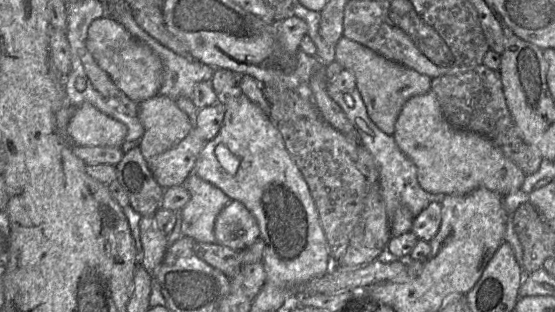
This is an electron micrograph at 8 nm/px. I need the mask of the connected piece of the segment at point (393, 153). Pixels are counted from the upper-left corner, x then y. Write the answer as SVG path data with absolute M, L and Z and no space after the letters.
M329 83L327 87L329 96L340 106L347 119L353 125L360 137L360 143L371 153L379 169L379 183L381 194L385 201L385 208L389 225L395 211L405 206L416 217L431 202L440 202L444 194L433 194L425 191L418 183L417 170L414 163L400 150L393 135L381 131L369 118L366 105L359 90L355 87L352 90L340 91Z

